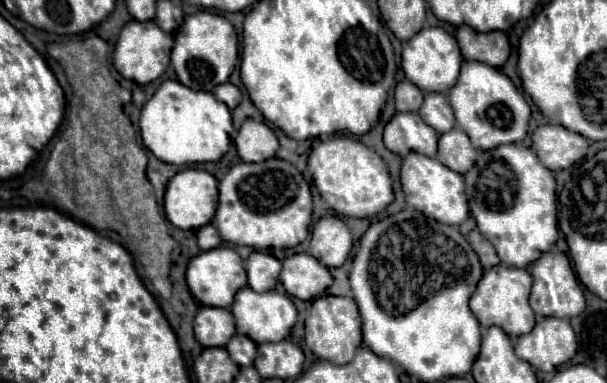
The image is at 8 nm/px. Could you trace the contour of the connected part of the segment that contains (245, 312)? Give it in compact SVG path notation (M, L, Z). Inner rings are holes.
M241 287L237 291L235 301L231 305L231 313L235 315L237 333L255 339L255 343L287 339L291 333L291 327L295 325L295 319L297 319L295 305L291 303L291 299L287 295L281 295L277 291L257 293L257 291L251 291L251 287Z

